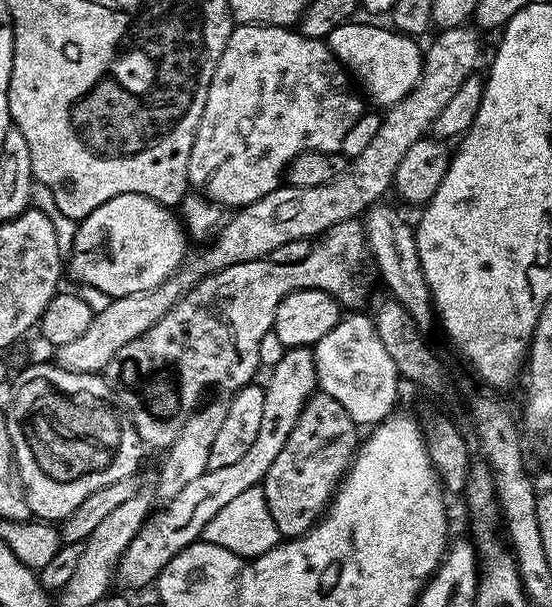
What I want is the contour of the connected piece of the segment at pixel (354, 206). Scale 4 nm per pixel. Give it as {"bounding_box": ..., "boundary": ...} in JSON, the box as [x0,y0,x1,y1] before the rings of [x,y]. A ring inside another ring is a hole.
{"bounding_box":[57,25,482,374],"boundary":[[[473,25],[457,26],[451,30],[443,30],[439,38],[424,50],[422,75],[404,100],[389,107],[382,114],[380,132],[372,139],[372,144],[360,152],[347,165],[346,171],[334,182],[320,184],[312,188],[296,188],[283,184],[277,190],[268,192],[251,206],[243,206],[237,211],[235,218],[227,217],[224,225],[214,235],[207,250],[187,253],[182,265],[167,282],[160,283],[151,291],[136,292],[134,295],[111,297],[103,310],[95,313],[92,324],[77,340],[57,347],[57,365],[72,372],[96,374],[105,371],[106,366],[124,348],[124,344],[132,344],[136,336],[144,336],[156,320],[160,320],[175,304],[187,294],[193,286],[209,274],[223,270],[225,266],[251,262],[257,258],[265,258],[280,244],[288,244],[292,240],[317,239],[328,228],[340,224],[344,220],[352,220],[365,215],[393,187],[396,168],[400,160],[404,160],[404,152],[416,144],[416,140],[427,137],[431,133],[436,116],[448,105],[448,100],[456,96],[460,84],[468,80],[470,74],[479,69],[478,61],[482,58],[482,42],[479,31]]]}

